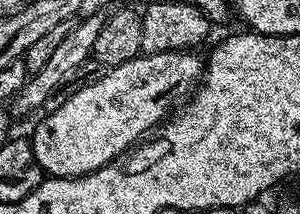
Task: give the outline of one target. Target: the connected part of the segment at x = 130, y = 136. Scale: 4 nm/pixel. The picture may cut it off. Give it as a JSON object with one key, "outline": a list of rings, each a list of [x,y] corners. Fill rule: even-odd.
{"outline":[[[192,50],[158,52],[126,60],[126,64],[105,69],[100,78],[94,80],[94,84],[80,87],[80,90],[74,92],[74,96],[67,98],[59,108],[48,110],[45,118],[37,124],[36,131],[30,134],[30,141],[38,164],[44,169],[45,175],[54,178],[81,178],[104,166],[113,165],[145,137],[143,134],[147,130],[155,131],[173,113],[174,107],[181,99],[191,95],[203,73],[204,62],[201,55],[199,58]]]}

